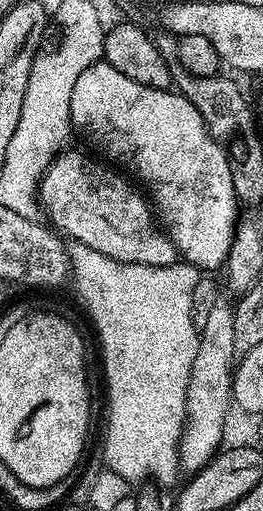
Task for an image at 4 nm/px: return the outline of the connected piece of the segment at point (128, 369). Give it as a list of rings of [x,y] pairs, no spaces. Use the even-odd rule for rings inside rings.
[[[77,242],[71,243],[68,251],[72,284],[74,280],[74,288],[98,331],[98,344],[102,347],[102,368],[106,371],[106,445],[102,448],[105,467],[127,482],[150,479],[155,480],[150,481],[155,485],[177,485],[178,443],[186,421],[190,367],[198,345],[199,329],[192,326],[190,307],[199,269],[185,262],[168,266],[125,264]]]

